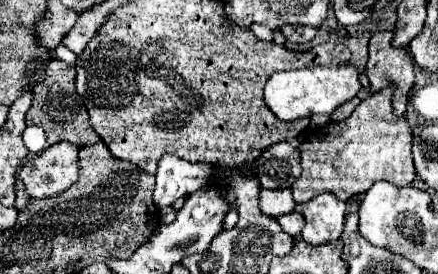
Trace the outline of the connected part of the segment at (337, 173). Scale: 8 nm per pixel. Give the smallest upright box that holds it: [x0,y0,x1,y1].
[293,87,415,203]

